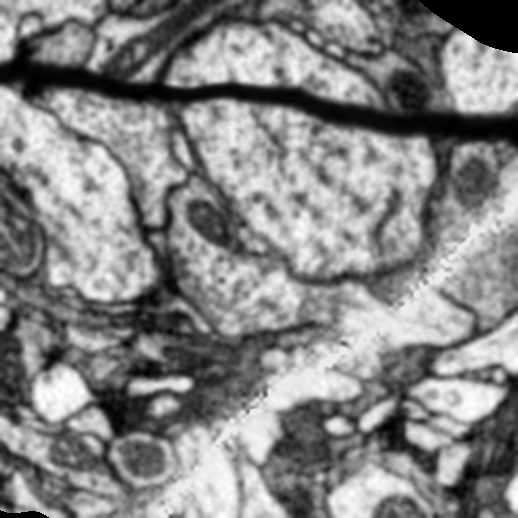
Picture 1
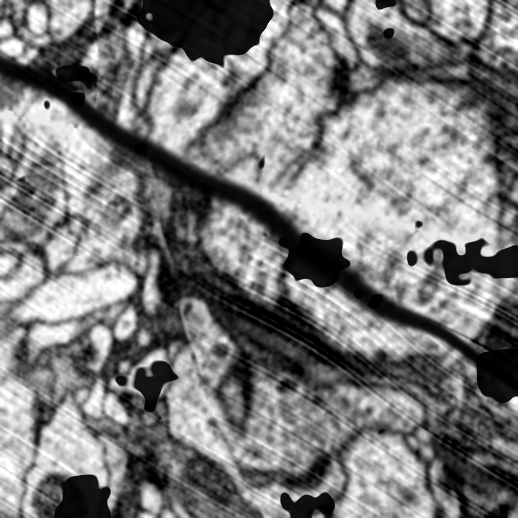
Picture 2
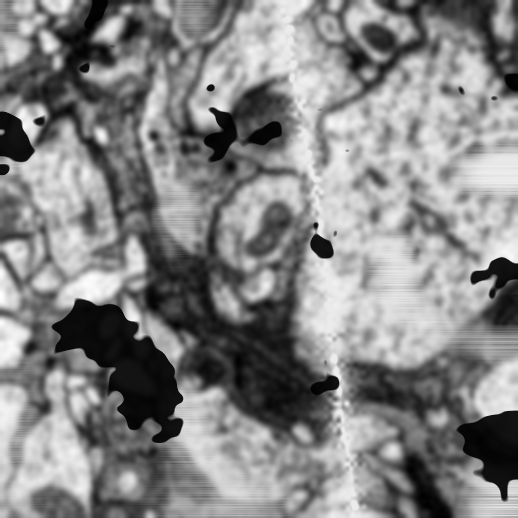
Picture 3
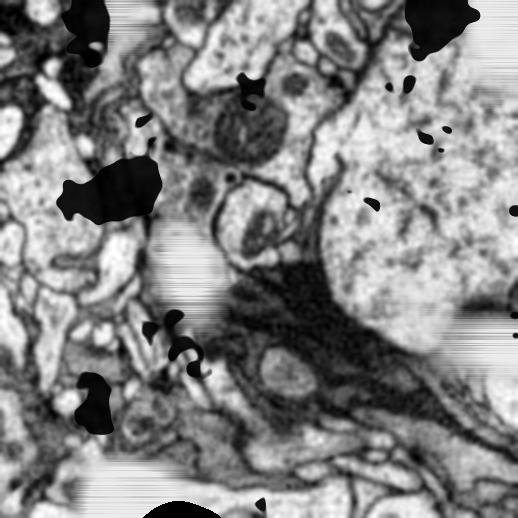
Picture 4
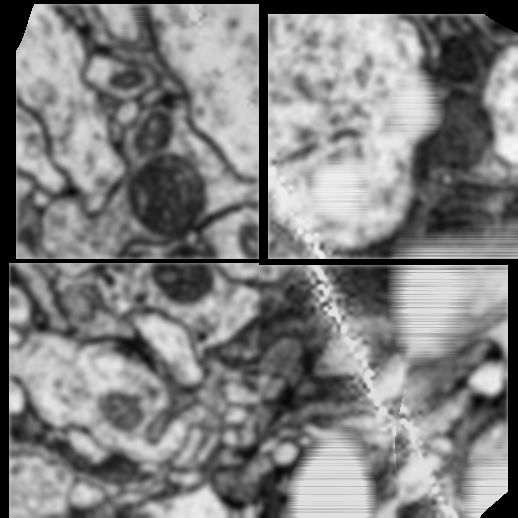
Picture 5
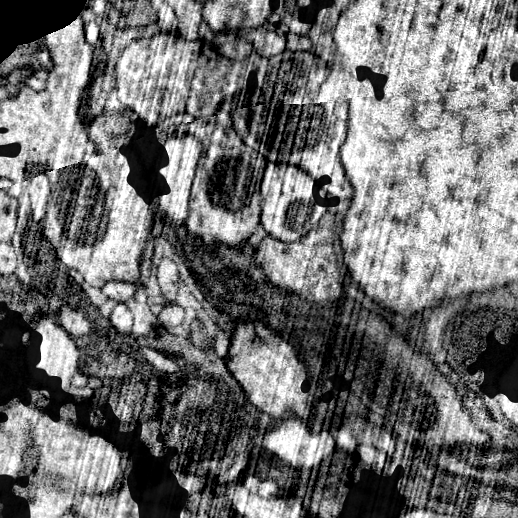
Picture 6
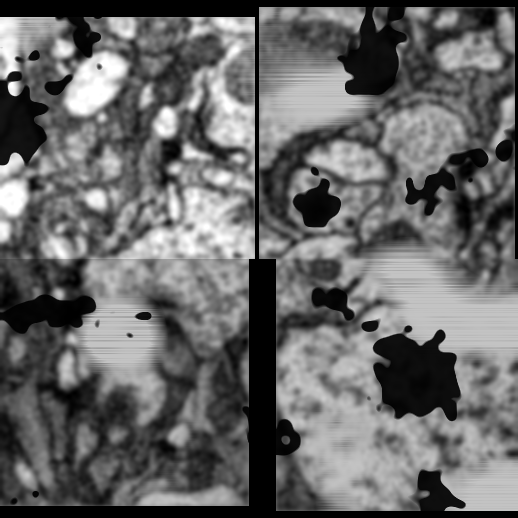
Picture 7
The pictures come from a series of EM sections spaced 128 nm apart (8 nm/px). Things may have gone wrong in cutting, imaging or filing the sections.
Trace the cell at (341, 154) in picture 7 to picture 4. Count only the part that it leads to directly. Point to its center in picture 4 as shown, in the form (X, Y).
(118, 258)

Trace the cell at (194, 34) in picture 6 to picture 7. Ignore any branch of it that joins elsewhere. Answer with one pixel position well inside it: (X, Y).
(498, 171)

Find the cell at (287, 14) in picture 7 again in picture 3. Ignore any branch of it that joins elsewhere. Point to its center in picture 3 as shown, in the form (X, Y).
(16, 250)

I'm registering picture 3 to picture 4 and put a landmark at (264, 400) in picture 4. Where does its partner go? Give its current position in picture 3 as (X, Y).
(251, 424)

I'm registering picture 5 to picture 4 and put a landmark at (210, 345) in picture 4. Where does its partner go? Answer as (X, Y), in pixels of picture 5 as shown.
(294, 396)

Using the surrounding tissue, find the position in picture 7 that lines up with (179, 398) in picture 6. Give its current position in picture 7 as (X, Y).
(98, 204)

